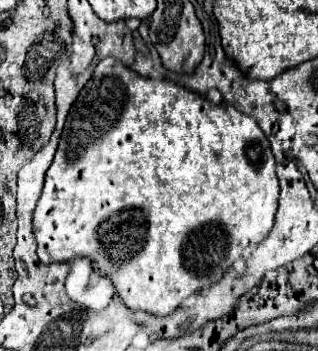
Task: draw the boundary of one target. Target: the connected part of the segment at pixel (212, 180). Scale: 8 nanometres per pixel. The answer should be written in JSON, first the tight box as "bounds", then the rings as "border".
{"bounds":[33,57,279,317],"border":[[[107,57],[97,65],[93,77],[73,103],[61,133],[61,141],[57,145],[55,159],[45,175],[45,187],[33,213],[37,255],[39,261],[45,265],[71,263],[77,257],[85,257],[95,265],[95,269],[101,275],[107,275],[111,279],[115,297],[119,297],[131,311],[147,311],[157,317],[165,317],[171,311],[175,311],[177,305],[189,295],[217,283],[229,271],[229,267],[243,255],[243,249],[261,243],[269,235],[275,223],[277,197],[279,197],[279,181],[275,175],[275,157],[271,153],[269,139],[263,135],[255,119],[239,113],[231,105],[227,107],[213,105],[209,99],[193,91],[187,91],[177,83],[143,77],[137,71],[125,67],[119,59]]]}

